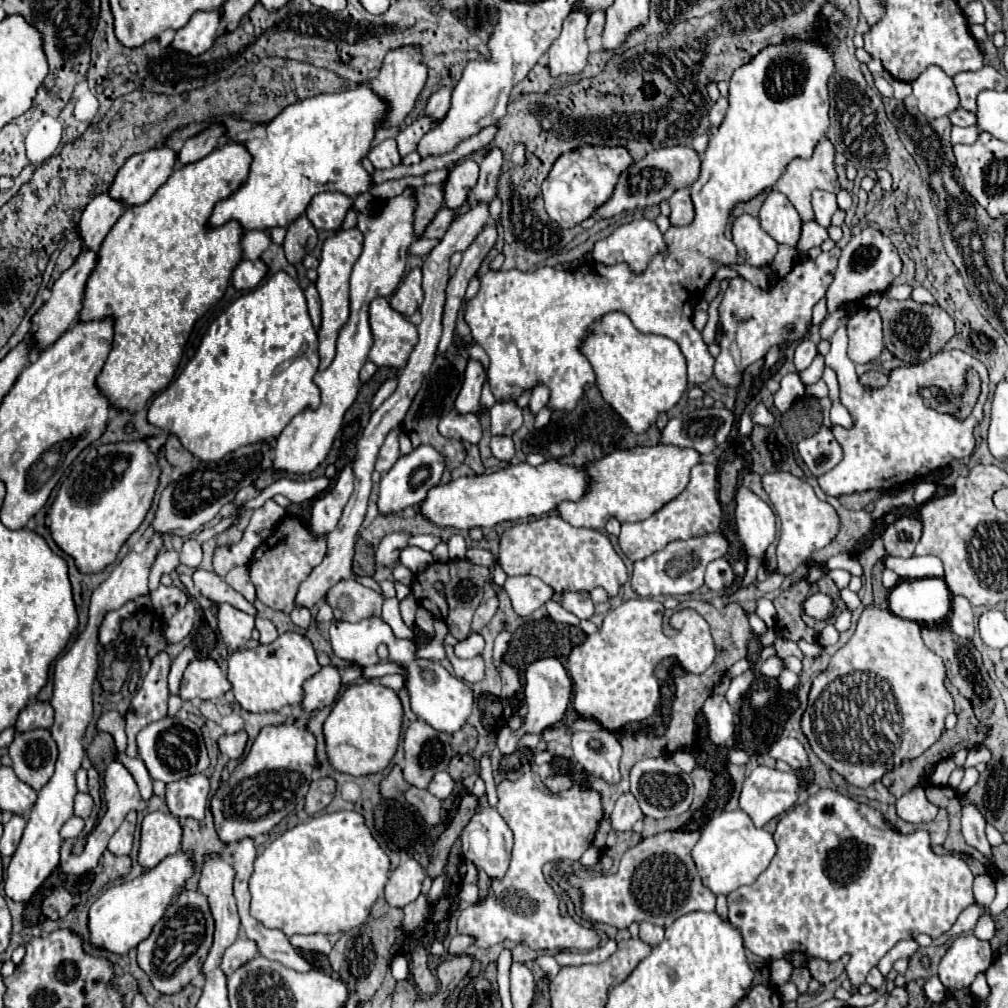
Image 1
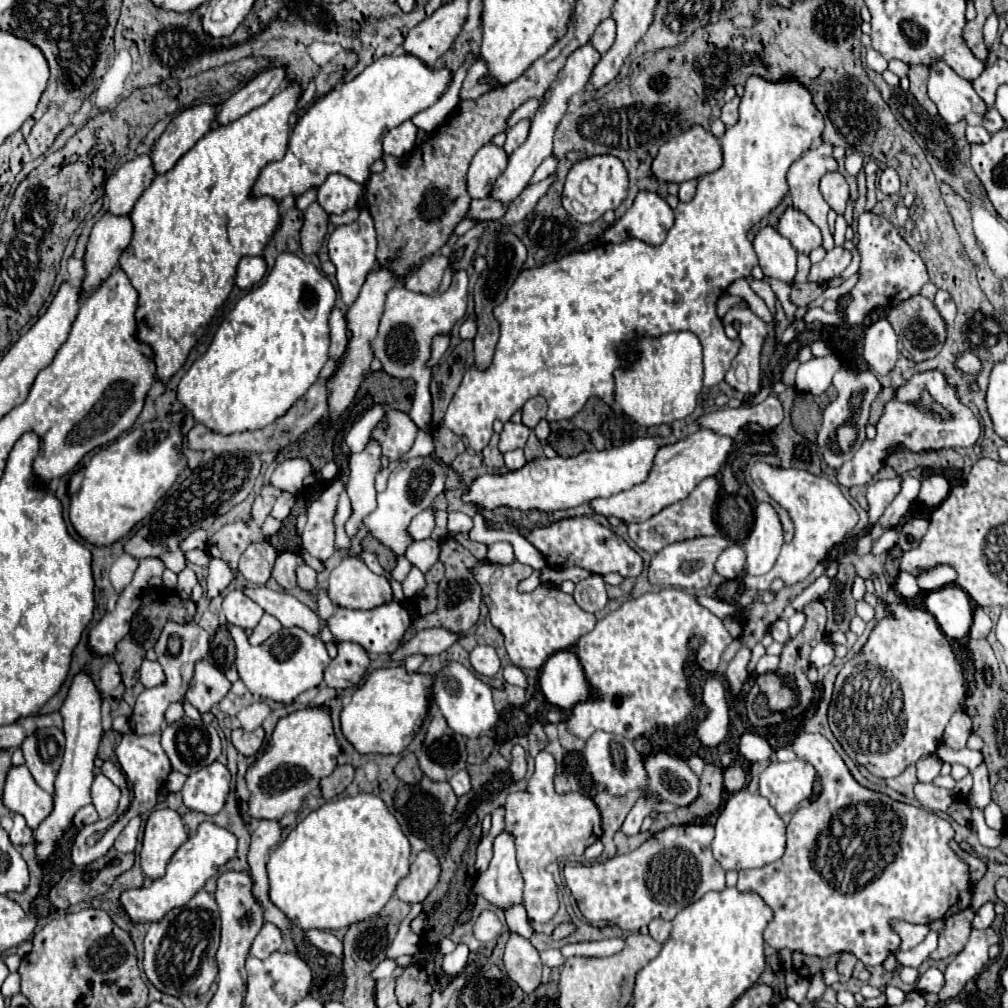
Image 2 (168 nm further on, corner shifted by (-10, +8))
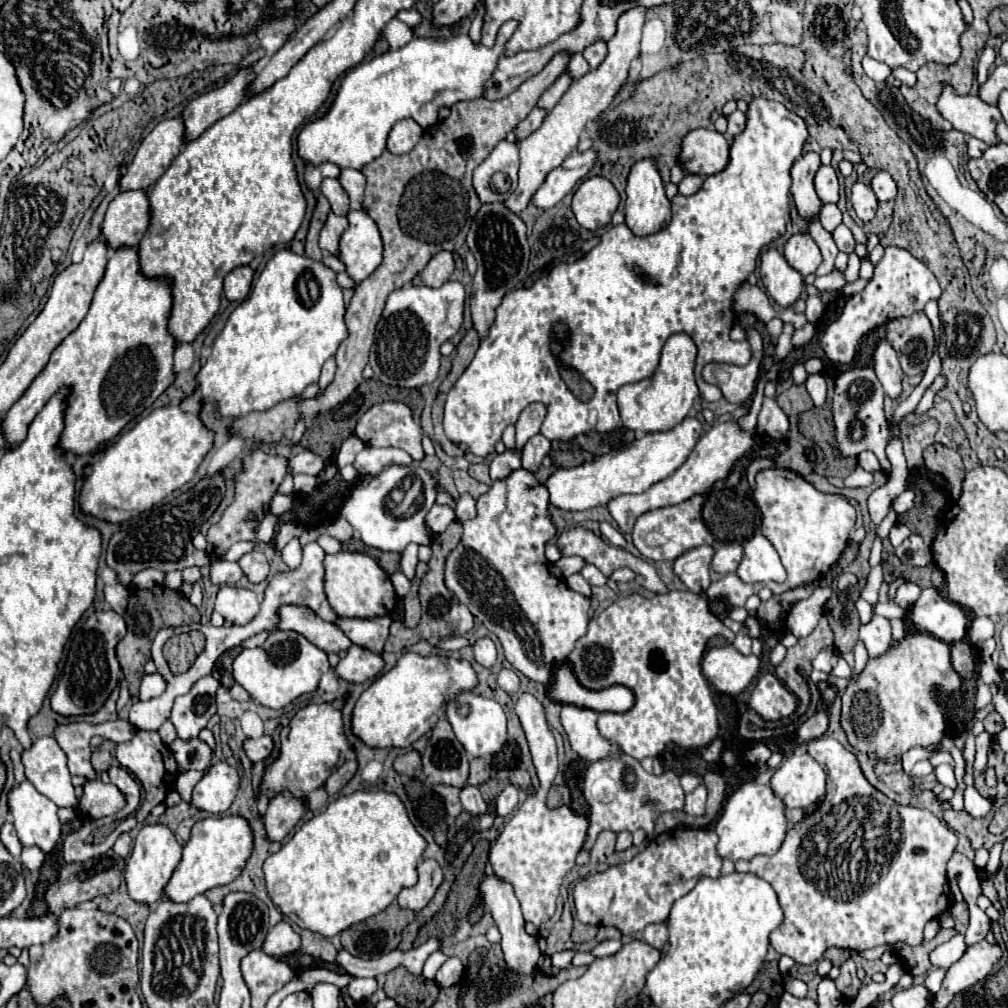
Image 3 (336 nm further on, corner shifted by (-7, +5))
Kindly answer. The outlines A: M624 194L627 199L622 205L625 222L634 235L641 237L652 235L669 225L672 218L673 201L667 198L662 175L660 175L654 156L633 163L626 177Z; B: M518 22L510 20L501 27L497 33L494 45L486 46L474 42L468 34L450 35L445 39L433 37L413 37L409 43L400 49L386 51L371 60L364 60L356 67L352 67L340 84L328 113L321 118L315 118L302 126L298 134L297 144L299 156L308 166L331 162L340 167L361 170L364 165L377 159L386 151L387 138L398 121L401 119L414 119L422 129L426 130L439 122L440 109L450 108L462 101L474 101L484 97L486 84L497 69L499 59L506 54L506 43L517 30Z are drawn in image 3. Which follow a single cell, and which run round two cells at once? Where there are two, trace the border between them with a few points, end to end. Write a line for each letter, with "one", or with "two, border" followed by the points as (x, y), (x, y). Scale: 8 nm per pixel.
A: one
B: one

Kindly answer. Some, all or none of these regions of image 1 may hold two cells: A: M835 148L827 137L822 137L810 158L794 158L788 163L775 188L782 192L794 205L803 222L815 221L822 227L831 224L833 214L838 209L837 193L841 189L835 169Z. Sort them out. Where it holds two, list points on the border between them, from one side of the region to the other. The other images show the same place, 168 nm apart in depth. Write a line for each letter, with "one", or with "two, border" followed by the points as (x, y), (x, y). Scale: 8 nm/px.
A: two, border (836, 193), (820, 188), (816, 188), (811, 193), (810, 204), (815, 220)

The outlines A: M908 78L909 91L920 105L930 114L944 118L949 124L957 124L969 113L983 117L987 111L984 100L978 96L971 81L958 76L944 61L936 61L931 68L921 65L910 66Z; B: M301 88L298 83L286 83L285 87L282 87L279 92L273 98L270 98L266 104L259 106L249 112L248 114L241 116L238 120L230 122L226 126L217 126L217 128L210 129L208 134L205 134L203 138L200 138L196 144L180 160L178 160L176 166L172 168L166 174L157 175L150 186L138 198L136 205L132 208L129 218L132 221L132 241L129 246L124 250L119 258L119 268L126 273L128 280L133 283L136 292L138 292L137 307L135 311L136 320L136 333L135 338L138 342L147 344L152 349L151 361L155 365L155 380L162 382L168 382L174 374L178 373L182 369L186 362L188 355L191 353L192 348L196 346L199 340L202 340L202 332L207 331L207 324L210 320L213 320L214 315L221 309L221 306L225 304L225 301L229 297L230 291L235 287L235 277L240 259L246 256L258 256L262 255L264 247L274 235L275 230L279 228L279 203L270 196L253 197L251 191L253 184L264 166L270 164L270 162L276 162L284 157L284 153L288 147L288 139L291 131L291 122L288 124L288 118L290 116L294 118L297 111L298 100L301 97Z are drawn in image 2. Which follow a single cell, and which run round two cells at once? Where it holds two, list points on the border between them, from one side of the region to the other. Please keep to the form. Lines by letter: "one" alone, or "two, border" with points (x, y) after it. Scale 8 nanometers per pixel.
A: two, border (930, 68), (926, 80), (926, 92), (928, 99), (935, 106), (937, 114)
B: one

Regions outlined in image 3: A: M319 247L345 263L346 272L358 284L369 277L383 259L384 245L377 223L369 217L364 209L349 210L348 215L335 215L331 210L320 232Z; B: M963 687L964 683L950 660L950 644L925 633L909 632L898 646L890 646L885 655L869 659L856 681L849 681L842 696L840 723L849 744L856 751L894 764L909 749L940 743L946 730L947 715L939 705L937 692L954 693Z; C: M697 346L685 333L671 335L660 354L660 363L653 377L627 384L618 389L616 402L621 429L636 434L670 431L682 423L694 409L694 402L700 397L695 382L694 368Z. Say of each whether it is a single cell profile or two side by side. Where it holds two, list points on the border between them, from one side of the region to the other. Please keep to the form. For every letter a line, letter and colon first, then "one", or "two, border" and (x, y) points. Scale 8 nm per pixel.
A: two, border (346, 215), (348, 225), (339, 239), (338, 258)
B: one
C: one

